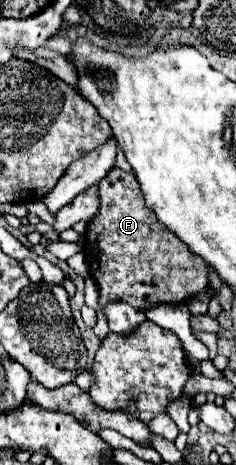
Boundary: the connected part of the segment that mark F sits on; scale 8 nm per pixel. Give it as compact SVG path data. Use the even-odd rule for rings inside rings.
M113 168L109 178L103 178L97 186L101 208L89 222L85 252L91 274L99 286L101 308L111 300L123 300L139 310L157 302L177 304L209 288L205 260L195 256L187 244L147 208L133 172Z

